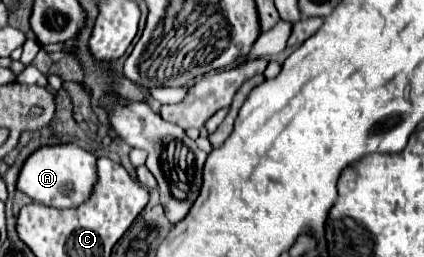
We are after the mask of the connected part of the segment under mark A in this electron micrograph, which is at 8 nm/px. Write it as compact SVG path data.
M77 144L45 146L31 154L19 174L17 190L23 190L31 200L55 208L73 208L87 202L97 184L97 156Z

